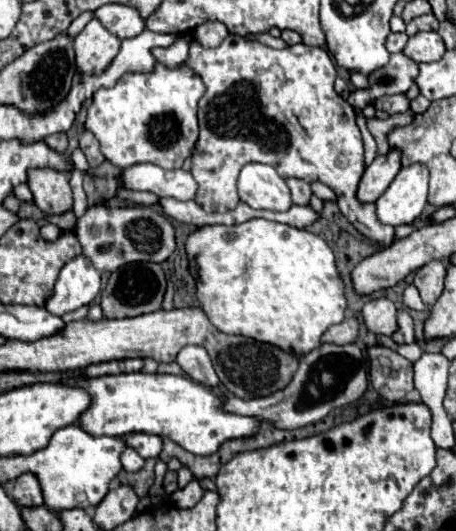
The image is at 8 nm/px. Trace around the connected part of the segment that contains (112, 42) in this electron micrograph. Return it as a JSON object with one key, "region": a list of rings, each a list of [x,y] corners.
{"region":[[[91,19],[75,37],[75,63],[83,73],[101,73],[119,53],[121,39],[107,31],[99,19]]]}

